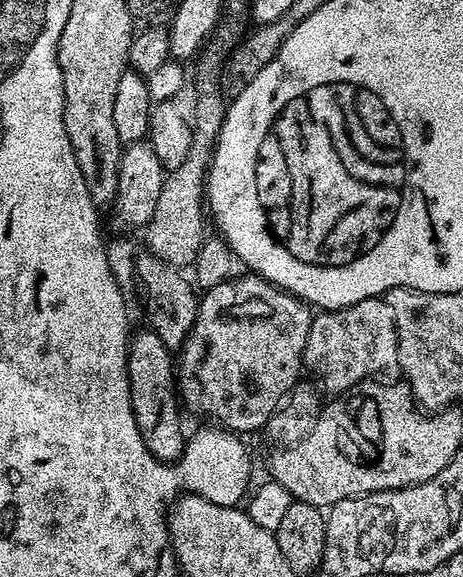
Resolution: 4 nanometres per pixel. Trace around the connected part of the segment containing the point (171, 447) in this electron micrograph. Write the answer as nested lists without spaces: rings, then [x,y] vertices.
[[[152,330],[138,332],[129,337],[126,350],[126,369],[130,383],[130,401],[132,414],[144,446],[155,459],[163,462],[177,462],[182,459],[184,435],[178,425],[179,401],[176,397],[176,364],[172,359],[172,350],[160,342]]]

